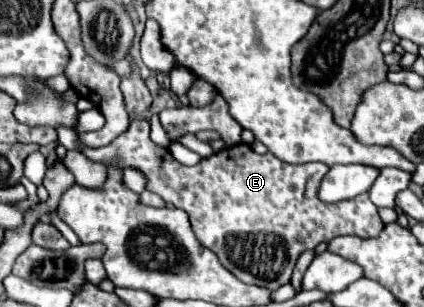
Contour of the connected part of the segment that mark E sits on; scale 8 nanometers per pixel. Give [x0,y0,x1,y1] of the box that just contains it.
[57,119,385,291]

